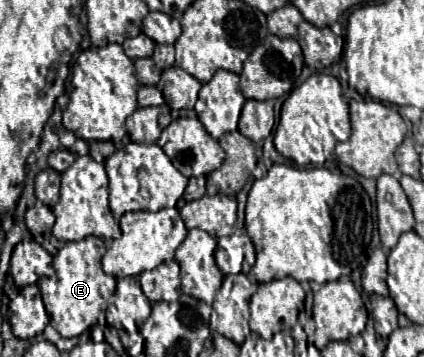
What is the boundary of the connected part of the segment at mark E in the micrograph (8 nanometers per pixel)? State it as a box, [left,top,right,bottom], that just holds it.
[38,236,123,338]

